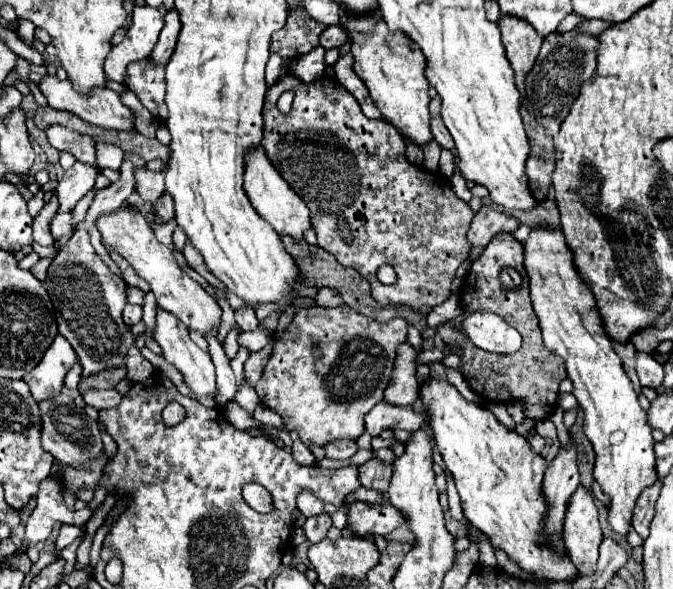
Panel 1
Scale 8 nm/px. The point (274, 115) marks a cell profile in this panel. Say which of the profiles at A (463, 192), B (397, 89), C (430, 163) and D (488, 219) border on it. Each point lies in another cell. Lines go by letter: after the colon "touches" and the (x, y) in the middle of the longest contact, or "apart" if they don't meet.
A: touches (455, 193)
B: touches (396, 129)
C: touches (428, 170)
D: touches (468, 230)

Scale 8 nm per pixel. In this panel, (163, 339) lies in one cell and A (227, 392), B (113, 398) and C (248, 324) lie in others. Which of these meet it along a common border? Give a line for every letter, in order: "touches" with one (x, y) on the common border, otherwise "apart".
A: touches (214, 373)
B: apart
C: apart

